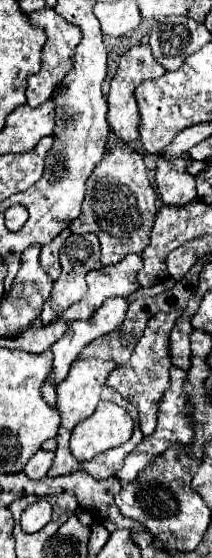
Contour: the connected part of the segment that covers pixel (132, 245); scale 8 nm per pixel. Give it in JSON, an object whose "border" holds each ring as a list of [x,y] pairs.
{"border":[[[117,145],[107,149],[103,161],[87,179],[83,213],[71,221],[69,229],[77,233],[95,233],[101,241],[101,263],[107,267],[119,263],[129,253],[143,253],[149,245],[155,215],[155,193],[151,189],[143,157],[125,145]]]}

